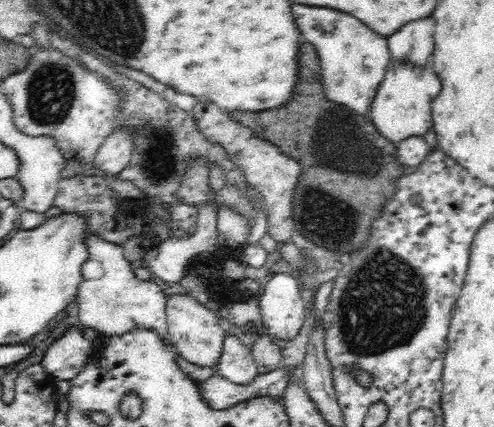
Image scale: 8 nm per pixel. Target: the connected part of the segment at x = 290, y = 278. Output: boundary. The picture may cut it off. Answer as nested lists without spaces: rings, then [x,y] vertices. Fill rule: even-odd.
[[[278,272],[264,286],[264,294],[259,298],[261,316],[266,325],[266,332],[274,334],[280,340],[295,337],[304,321],[304,300],[302,300],[303,287],[301,281],[292,272]]]

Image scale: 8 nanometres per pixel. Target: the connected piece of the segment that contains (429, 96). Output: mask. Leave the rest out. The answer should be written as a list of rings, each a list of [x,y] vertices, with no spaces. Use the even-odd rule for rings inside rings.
[[[408,57],[391,58],[373,101],[367,108],[368,116],[385,137],[396,143],[413,134],[424,135],[433,124],[430,108],[440,92],[442,76],[433,62],[415,63]]]

